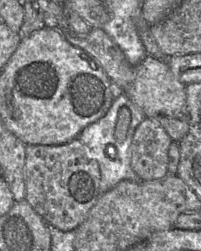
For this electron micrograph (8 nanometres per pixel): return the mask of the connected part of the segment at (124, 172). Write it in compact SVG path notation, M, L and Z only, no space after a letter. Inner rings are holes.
M116 91L116 95L106 114L97 121L84 127L78 134L77 138L84 145L86 151L98 162L100 169L100 196L122 180L140 180L130 165L130 143L135 128L145 117L142 110L135 105L126 94ZM122 107L130 111L130 123L126 132L126 137L123 140L118 140L115 137L115 126L118 118L118 111Z

